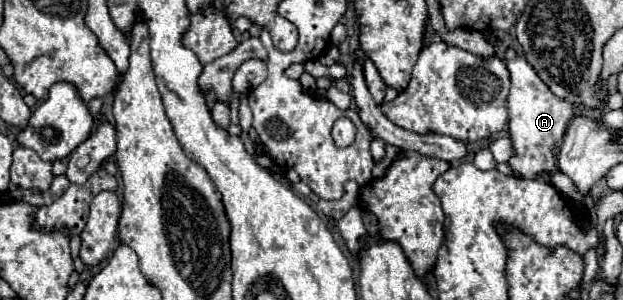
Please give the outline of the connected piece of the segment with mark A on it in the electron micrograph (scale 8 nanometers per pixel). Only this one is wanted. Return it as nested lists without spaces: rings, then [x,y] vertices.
[[[507,50],[505,56],[507,68],[511,72],[511,90],[509,90],[509,138],[513,140],[513,160],[509,160],[509,166],[517,178],[529,178],[529,180],[541,180],[549,182],[551,174],[557,170],[555,166],[555,146],[561,144],[565,130],[573,118],[573,104],[567,100],[561,100],[559,96],[553,96],[545,82],[533,72],[531,64],[517,56],[515,50]]]

